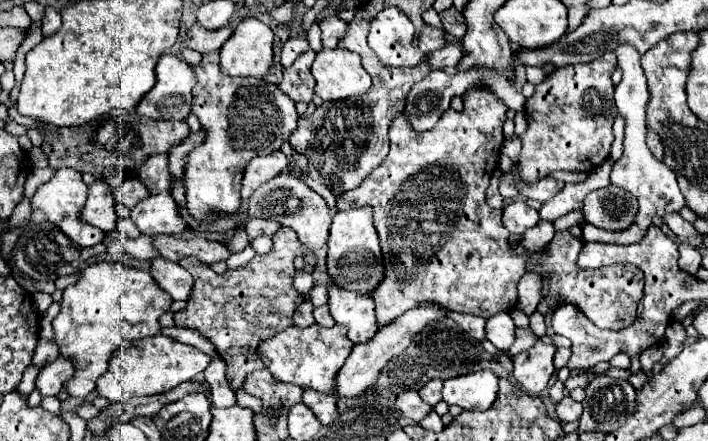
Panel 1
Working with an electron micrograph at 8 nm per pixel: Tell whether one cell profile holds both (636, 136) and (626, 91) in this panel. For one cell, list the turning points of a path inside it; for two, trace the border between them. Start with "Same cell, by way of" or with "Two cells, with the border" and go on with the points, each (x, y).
Same cell, by way of (634, 114)

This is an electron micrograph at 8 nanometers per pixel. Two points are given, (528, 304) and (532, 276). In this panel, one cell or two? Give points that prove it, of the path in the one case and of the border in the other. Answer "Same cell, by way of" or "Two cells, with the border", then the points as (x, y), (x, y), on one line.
Same cell, by way of (533, 290)

